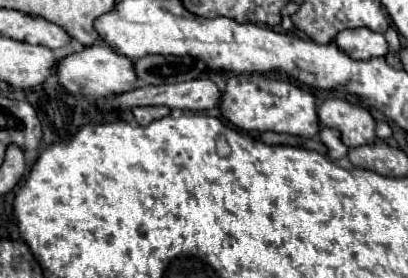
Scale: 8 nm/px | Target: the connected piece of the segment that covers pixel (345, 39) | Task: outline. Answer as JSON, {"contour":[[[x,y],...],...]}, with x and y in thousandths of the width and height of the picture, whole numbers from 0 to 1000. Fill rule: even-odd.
{"contour":[[[902,101],[838,108],[833,122],[824,122],[814,158],[824,158],[868,216],[902,216],[902,209],[951,194],[951,158],[946,158],[941,122],[912,115]]]}

